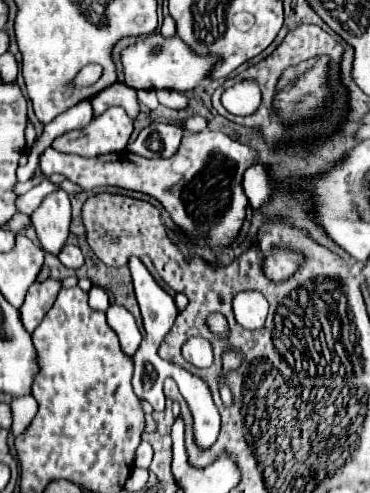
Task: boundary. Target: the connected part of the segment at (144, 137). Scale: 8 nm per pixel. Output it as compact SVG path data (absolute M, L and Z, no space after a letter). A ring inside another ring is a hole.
M154 121L144 127L136 141L128 143L128 149L142 157L172 157L178 151L184 131L174 123Z

